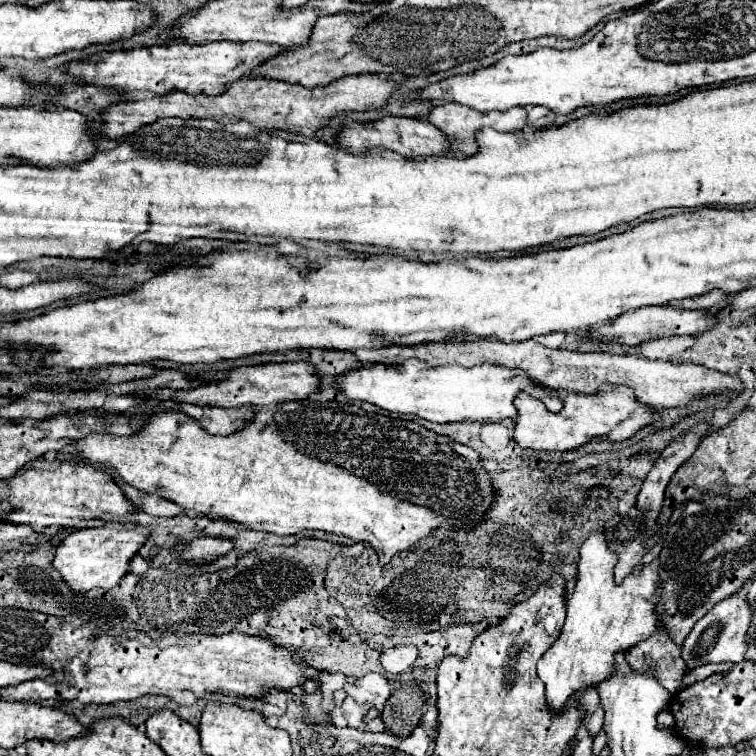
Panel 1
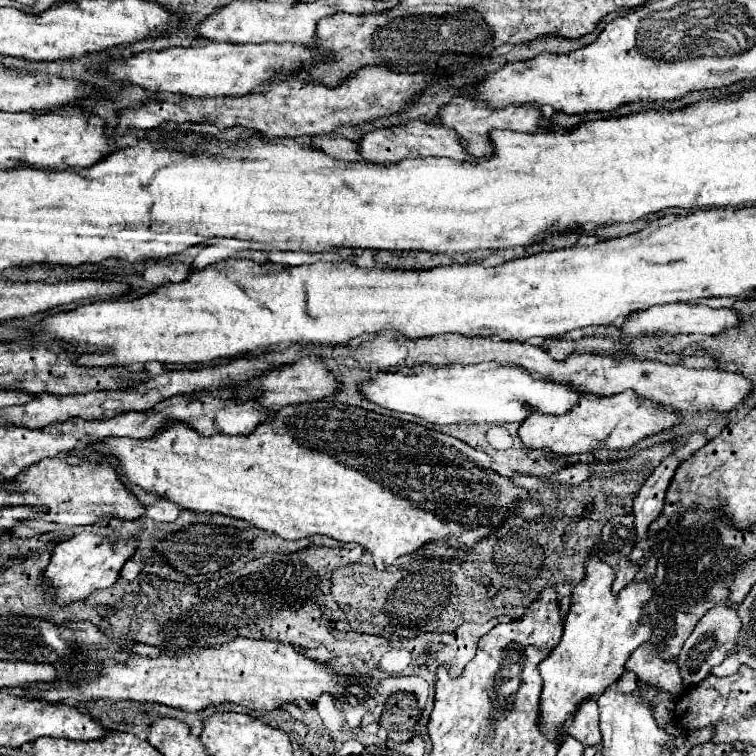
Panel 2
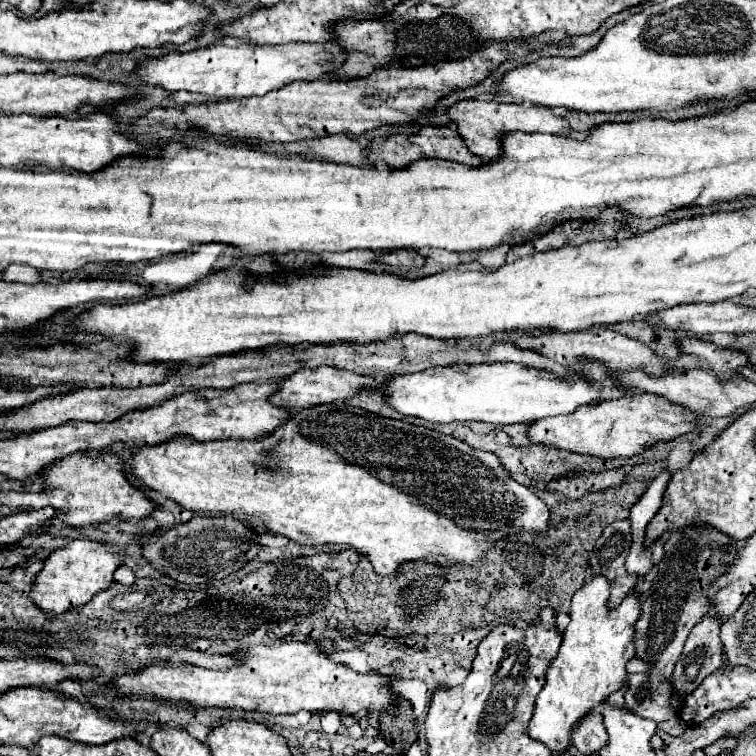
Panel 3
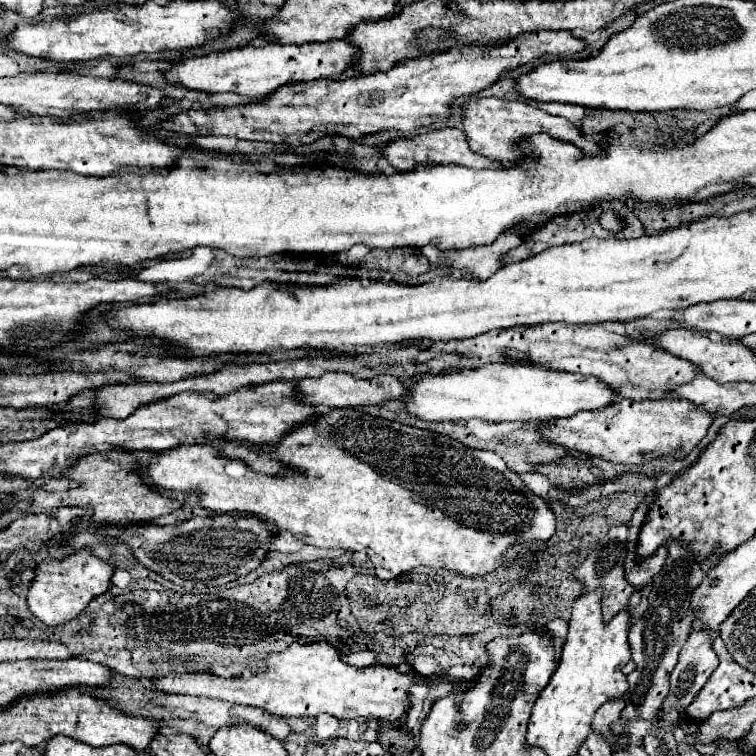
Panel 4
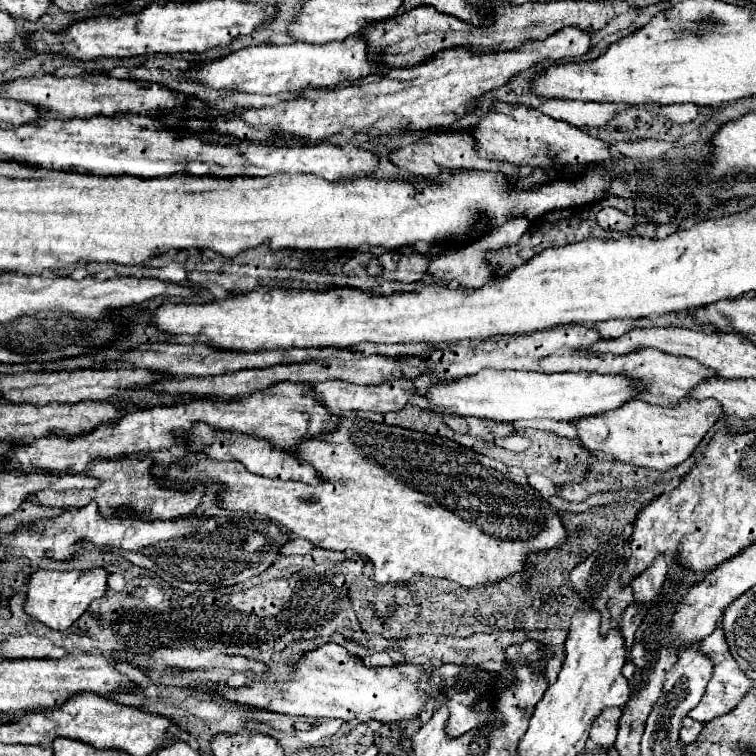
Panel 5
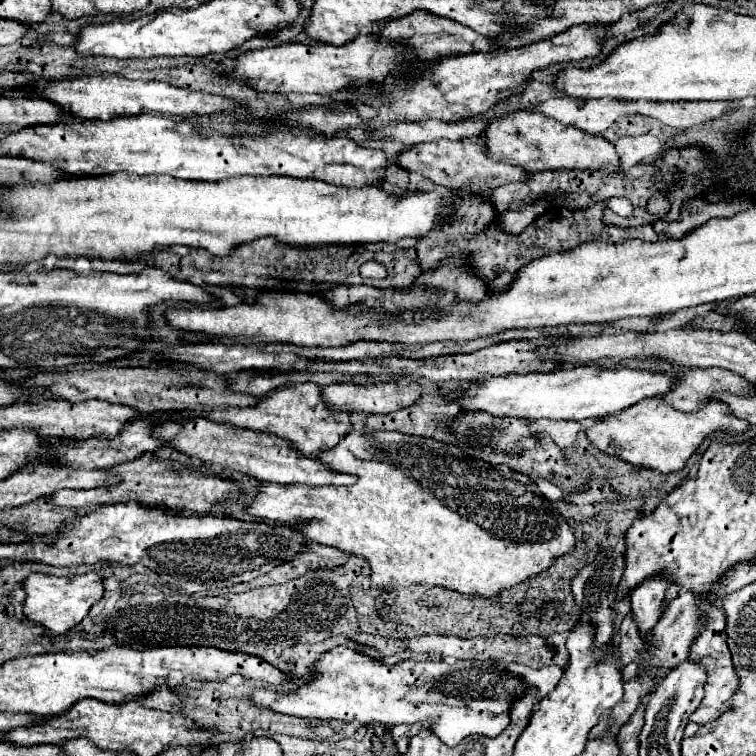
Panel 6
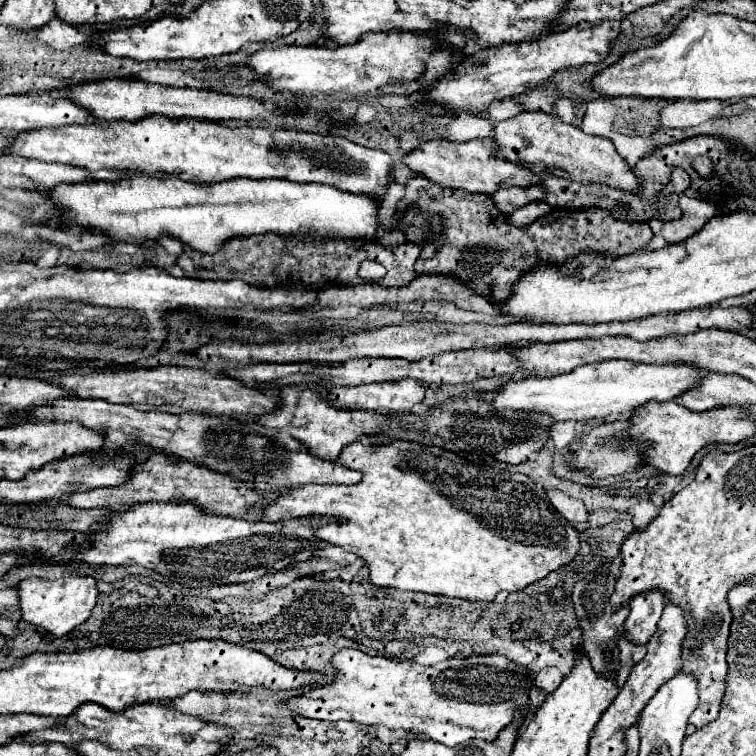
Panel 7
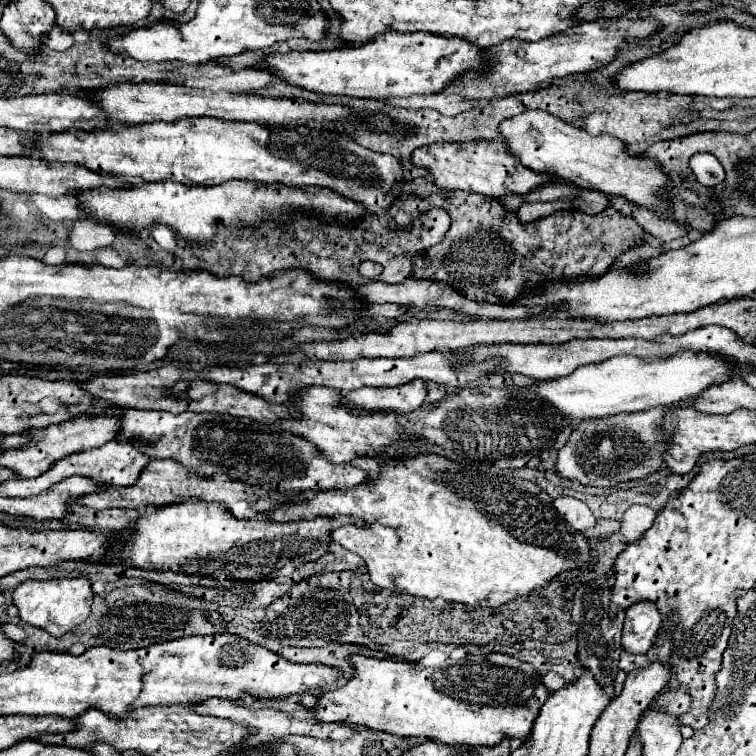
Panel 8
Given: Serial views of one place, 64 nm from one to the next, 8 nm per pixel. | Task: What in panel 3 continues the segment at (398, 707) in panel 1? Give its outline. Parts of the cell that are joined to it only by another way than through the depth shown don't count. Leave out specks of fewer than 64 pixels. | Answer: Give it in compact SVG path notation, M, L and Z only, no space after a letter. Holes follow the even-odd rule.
M400 698L398 716L380 714L380 734L396 752L406 752L418 740L412 720L412 706L408 700Z

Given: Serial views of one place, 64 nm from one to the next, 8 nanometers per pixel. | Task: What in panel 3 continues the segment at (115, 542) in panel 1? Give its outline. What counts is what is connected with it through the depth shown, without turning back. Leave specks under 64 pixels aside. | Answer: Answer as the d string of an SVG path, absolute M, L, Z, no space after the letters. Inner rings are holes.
M74 540L70 542L70 546L52 552L44 560L44 568L34 578L30 598L44 614L48 614L48 618L56 618L72 608L88 604L94 594L110 588L114 582L114 570L122 564L122 560L124 556L106 552L100 542Z

